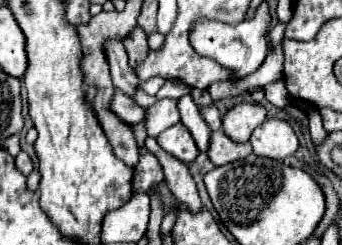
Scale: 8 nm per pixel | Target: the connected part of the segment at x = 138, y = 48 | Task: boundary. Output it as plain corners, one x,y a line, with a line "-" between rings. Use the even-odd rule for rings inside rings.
135,25
129,33
129,37
123,39
123,45
125,45
125,51
129,55
129,65
135,67
135,63
143,61
143,53
147,49
147,35
145,31
141,31
139,25

